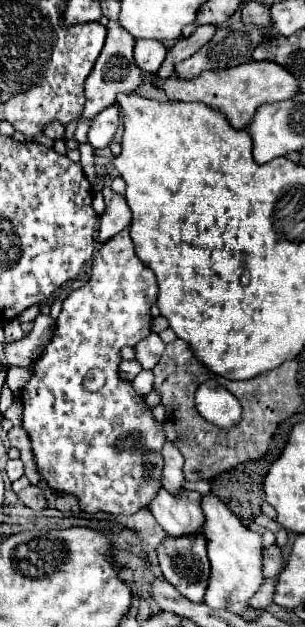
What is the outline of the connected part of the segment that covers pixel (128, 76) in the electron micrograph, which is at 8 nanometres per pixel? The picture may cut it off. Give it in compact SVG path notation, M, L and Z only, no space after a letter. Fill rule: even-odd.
M109 21L107 23L107 39L105 39L105 47L93 67L93 71L89 73L87 81L85 81L85 111L83 117L95 117L99 111L103 111L105 107L113 105L117 101L119 93L135 93L139 91L139 87L143 85L143 77L145 73L139 71L135 59L133 59L133 49L135 49L135 37L131 37L129 31L123 31L123 27L119 27L117 21Z

